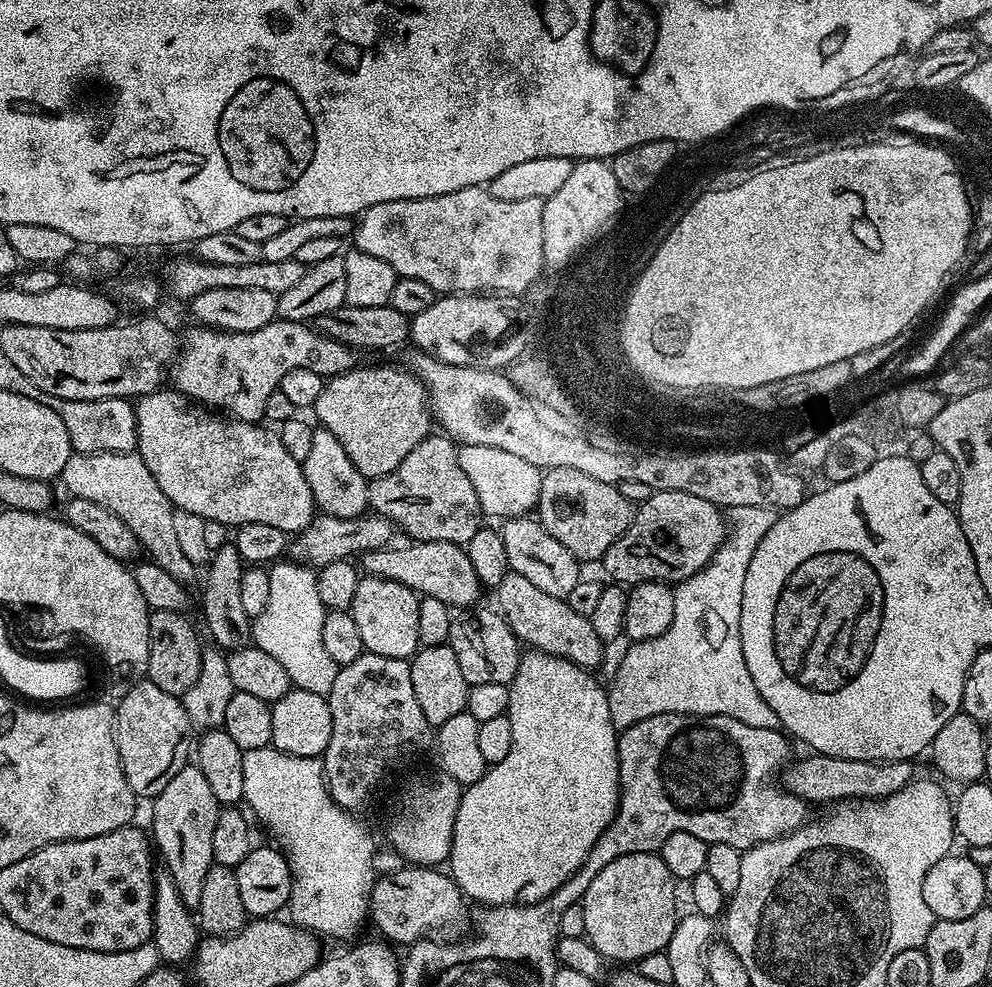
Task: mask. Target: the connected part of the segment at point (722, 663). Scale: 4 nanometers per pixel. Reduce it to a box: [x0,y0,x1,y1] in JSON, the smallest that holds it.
[607,506,781,729]

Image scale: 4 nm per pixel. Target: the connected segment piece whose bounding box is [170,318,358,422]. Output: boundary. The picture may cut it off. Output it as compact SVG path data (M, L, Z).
M277 318L271 320L266 326L249 332L223 332L217 328L192 326L192 329L182 336L182 347L170 369L170 384L172 380L171 387L175 391L209 409L219 410L229 417L245 422L260 422L264 420L266 398L270 398L270 394L278 391L282 377L289 370L309 368L314 370L314 374L331 378L357 367L356 356L357 353L350 346L331 340L311 323L299 320Z

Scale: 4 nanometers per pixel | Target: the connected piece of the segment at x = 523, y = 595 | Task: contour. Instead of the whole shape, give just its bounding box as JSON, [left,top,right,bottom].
[494,570,605,670]

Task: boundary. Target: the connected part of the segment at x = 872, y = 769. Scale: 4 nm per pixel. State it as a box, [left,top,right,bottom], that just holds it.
[778,754,914,806]

